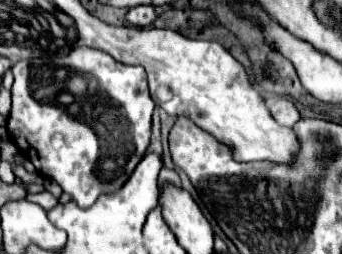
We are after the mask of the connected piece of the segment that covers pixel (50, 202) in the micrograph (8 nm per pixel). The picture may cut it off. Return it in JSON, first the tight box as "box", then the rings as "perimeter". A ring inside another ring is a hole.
{"box":[25,191,57,211],"perimeter":[[[41,191],[41,193],[35,193],[35,195],[27,195],[25,199],[31,201],[31,203],[41,205],[45,211],[51,211],[57,205],[57,199],[49,191]]]}

